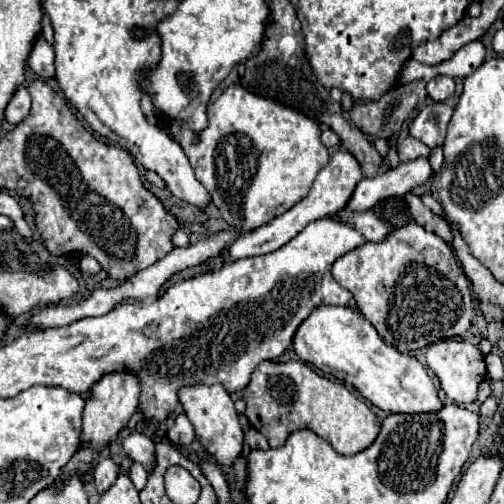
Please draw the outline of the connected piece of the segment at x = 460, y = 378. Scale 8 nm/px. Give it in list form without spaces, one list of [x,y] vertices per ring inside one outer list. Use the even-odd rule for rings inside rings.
[[[451,337],[443,339],[431,345],[431,351],[427,351],[427,365],[431,371],[437,375],[441,389],[445,395],[455,401],[457,405],[469,405],[477,399],[477,387],[479,387],[479,371],[481,371],[481,381],[485,379],[485,357],[483,353],[469,341],[461,337]]]

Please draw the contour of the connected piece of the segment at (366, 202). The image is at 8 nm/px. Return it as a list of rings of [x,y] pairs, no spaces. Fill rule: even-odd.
[[[417,157],[413,161],[401,163],[399,167],[391,169],[383,175],[377,175],[371,179],[365,177],[357,185],[347,209],[367,211],[387,197],[403,197],[411,189],[421,187],[431,175],[433,175],[433,169],[431,169],[429,159]]]

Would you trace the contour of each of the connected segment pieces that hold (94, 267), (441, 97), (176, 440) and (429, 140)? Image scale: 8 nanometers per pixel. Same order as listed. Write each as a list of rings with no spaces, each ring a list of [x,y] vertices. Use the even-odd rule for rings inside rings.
[[[81,255],[79,267],[83,273],[89,273],[89,275],[97,275],[101,271],[101,265],[93,257],[85,257],[85,255]]]
[[[439,75],[437,79],[431,79],[427,83],[427,95],[433,101],[445,101],[455,93],[455,81],[451,77],[443,77]]]
[[[177,415],[173,427],[167,431],[167,437],[171,439],[173,445],[181,445],[181,447],[189,447],[193,443],[195,429],[187,419],[187,415]]]
[[[431,103],[425,105],[409,127],[409,135],[425,143],[429,149],[443,145],[447,123],[453,115],[453,107],[447,103]]]

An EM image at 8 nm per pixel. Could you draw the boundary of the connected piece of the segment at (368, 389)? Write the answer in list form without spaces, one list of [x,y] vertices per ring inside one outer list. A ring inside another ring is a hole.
[[[341,305],[317,307],[293,337],[293,351],[329,377],[355,387],[367,401],[387,413],[435,413],[443,407],[425,367],[413,357],[387,345],[375,327],[357,311]]]

